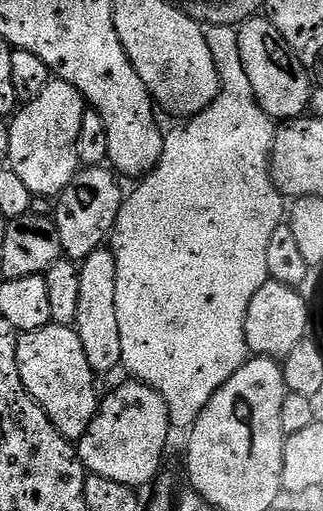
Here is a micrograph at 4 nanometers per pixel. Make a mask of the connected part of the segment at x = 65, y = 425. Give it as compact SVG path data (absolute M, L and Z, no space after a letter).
M52 322L38 331L24 332L17 340L17 364L26 393L47 413L57 432L70 441L82 439L99 410L99 394L76 330Z

